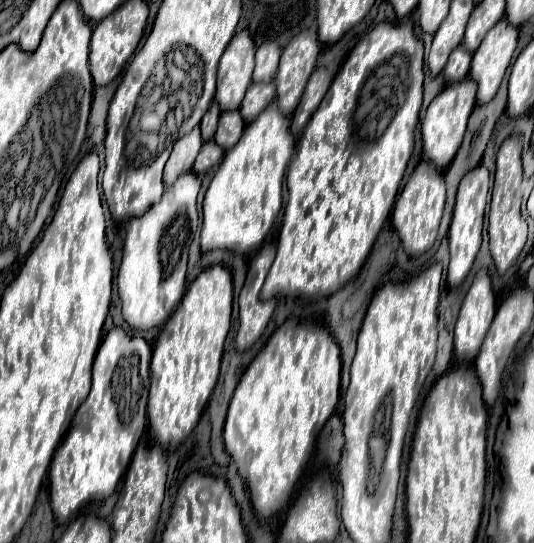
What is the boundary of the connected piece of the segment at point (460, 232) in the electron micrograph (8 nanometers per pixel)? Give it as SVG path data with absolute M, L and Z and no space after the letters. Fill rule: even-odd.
M477 166L471 172L467 172L459 184L457 204L453 212L453 222L449 228L449 250L451 250L451 262L449 262L449 274L447 284L451 288L457 288L465 276L469 274L473 260L481 246L481 228L483 228L483 212L485 212L485 198L489 190L489 172L485 166Z

